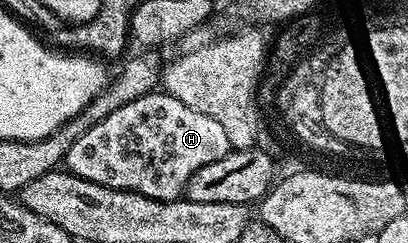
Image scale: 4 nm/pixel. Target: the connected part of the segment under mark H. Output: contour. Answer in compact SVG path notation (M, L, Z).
M154 90L143 98L135 98L135 102L127 102L127 106L119 106L119 110L107 114L107 118L95 122L95 126L75 138L67 150L63 164L79 178L99 186L138 192L156 200L180 200L191 174L195 174L199 166L207 166L207 162L219 162L219 158L223 158L229 151L227 133L223 126L219 126L219 122L215 122L215 118L207 118L207 114L191 110L191 106L179 102L179 98L170 96L164 90Z

